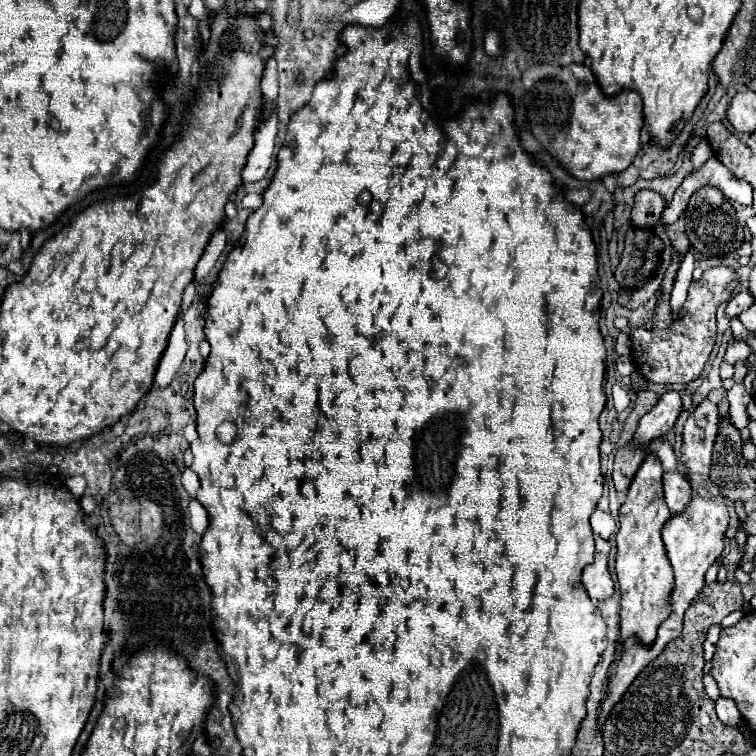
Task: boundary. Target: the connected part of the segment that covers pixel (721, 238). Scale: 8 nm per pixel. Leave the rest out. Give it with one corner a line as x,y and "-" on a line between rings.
700,188
688,202
686,208
686,234
690,238
690,244
704,256
724,256
730,252
740,250
744,240
744,228
738,226
736,212
732,204
718,192
718,188

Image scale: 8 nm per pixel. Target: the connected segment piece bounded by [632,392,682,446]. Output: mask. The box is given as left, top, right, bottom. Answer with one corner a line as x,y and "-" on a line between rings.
666,392
660,396
660,400
656,402
656,406
642,416
636,434
634,434
634,442
636,446
648,444
650,440
658,438
658,436
666,436
672,428
676,418
682,412
682,400
678,392

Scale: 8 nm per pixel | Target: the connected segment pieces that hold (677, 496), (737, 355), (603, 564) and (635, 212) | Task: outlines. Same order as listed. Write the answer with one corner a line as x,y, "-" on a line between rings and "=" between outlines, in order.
676,470
664,472
662,484
664,484
664,498
666,498
670,512
672,514
682,512
682,508
686,508
686,504
690,500
690,484
684,478
684,474
676,472
=
730,342
728,350
724,354
724,360
728,364
734,364
738,360
746,360
750,354
752,354
752,348
746,342
=
594,536
594,538
596,538
596,560
584,568
582,584
588,592
588,596
594,602
598,602
598,600
606,600
614,594
614,582
608,572
610,544
608,544
608,540
604,540
600,536
=
640,190
632,208
632,222
638,228
652,228
658,220
658,214
664,210
664,200
658,192

